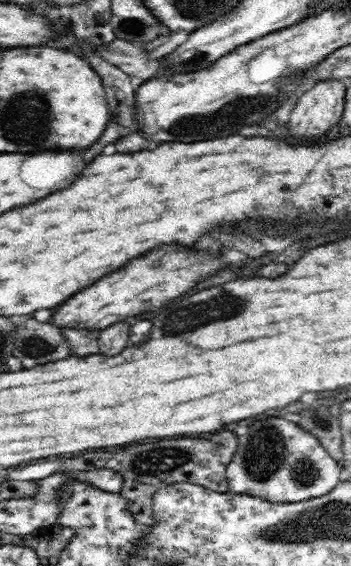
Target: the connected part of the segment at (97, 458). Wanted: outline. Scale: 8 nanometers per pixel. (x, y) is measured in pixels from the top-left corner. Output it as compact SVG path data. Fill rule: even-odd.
M220 430L214 432L212 436L208 434L200 438L164 438L164 440L156 440L154 444L138 444L134 448L122 446L114 452L102 452L102 450L86 452L84 456L78 456L72 462L60 466L58 473L66 470L92 470L92 468L110 468L120 472L123 480L120 494L129 503L128 509L132 511L138 528L147 530L154 524L153 497L160 486L176 482L192 482L210 490L222 493L228 491L226 466L232 460L237 444L236 433L230 430Z

